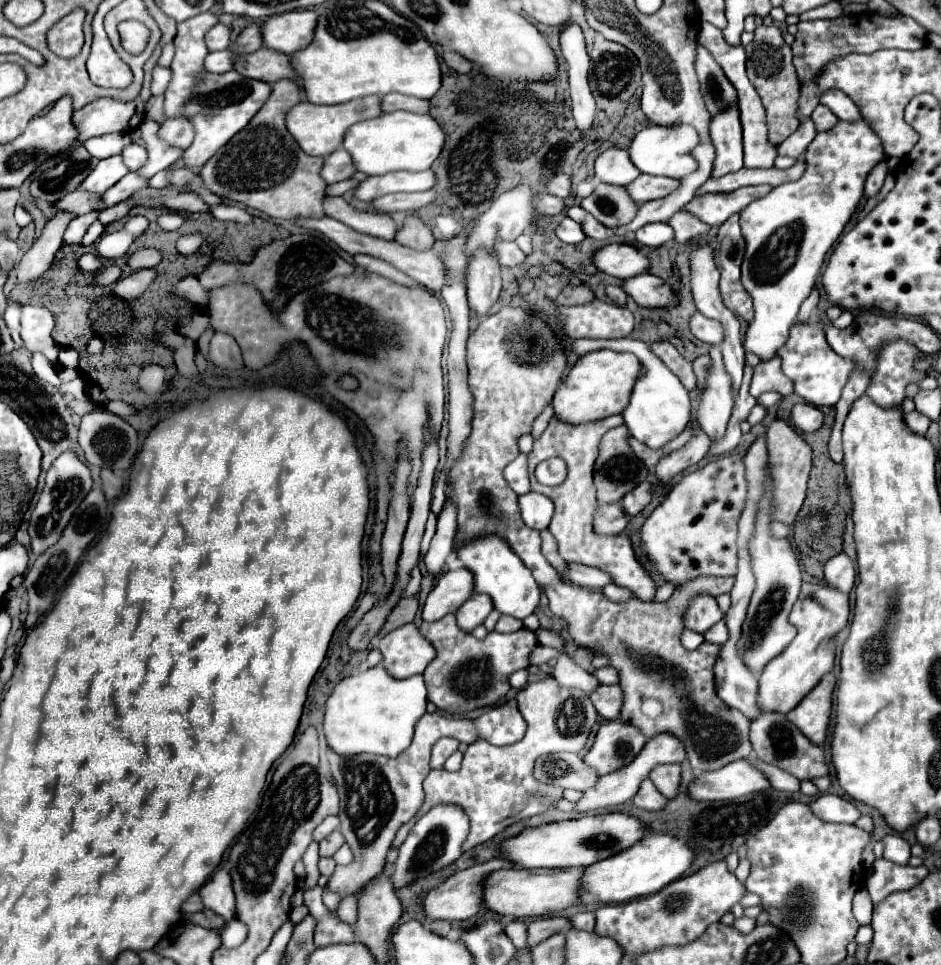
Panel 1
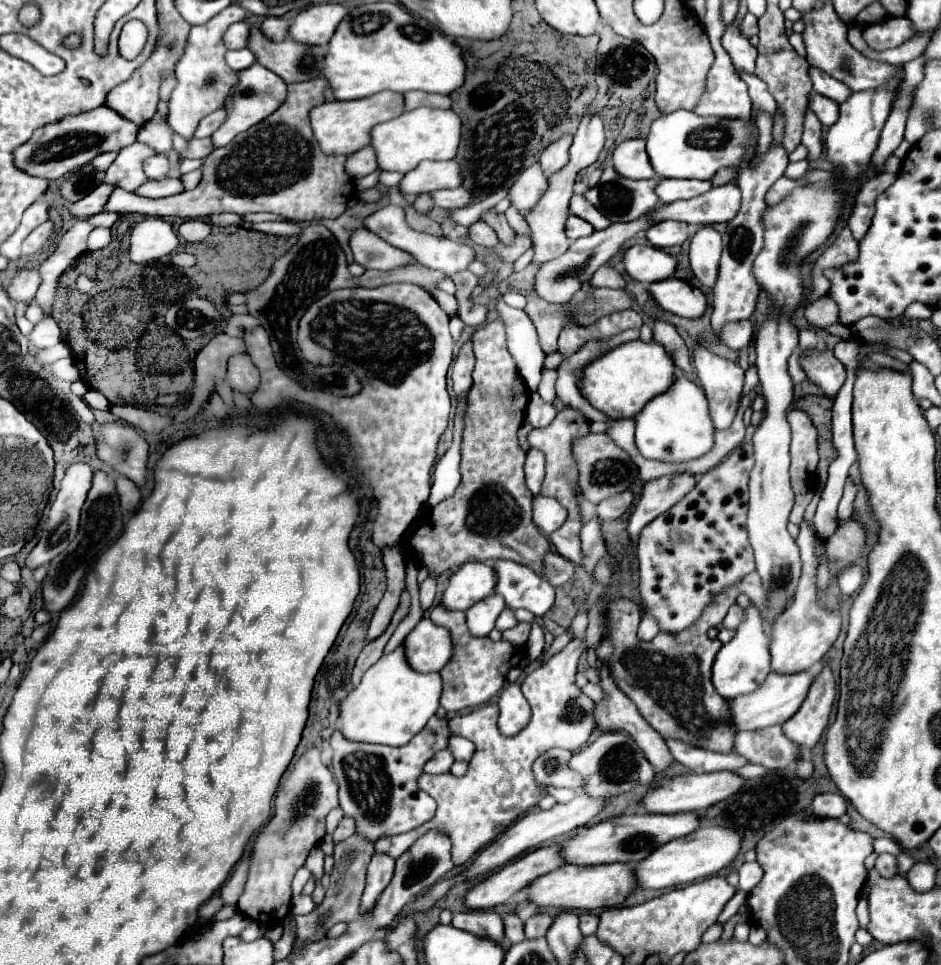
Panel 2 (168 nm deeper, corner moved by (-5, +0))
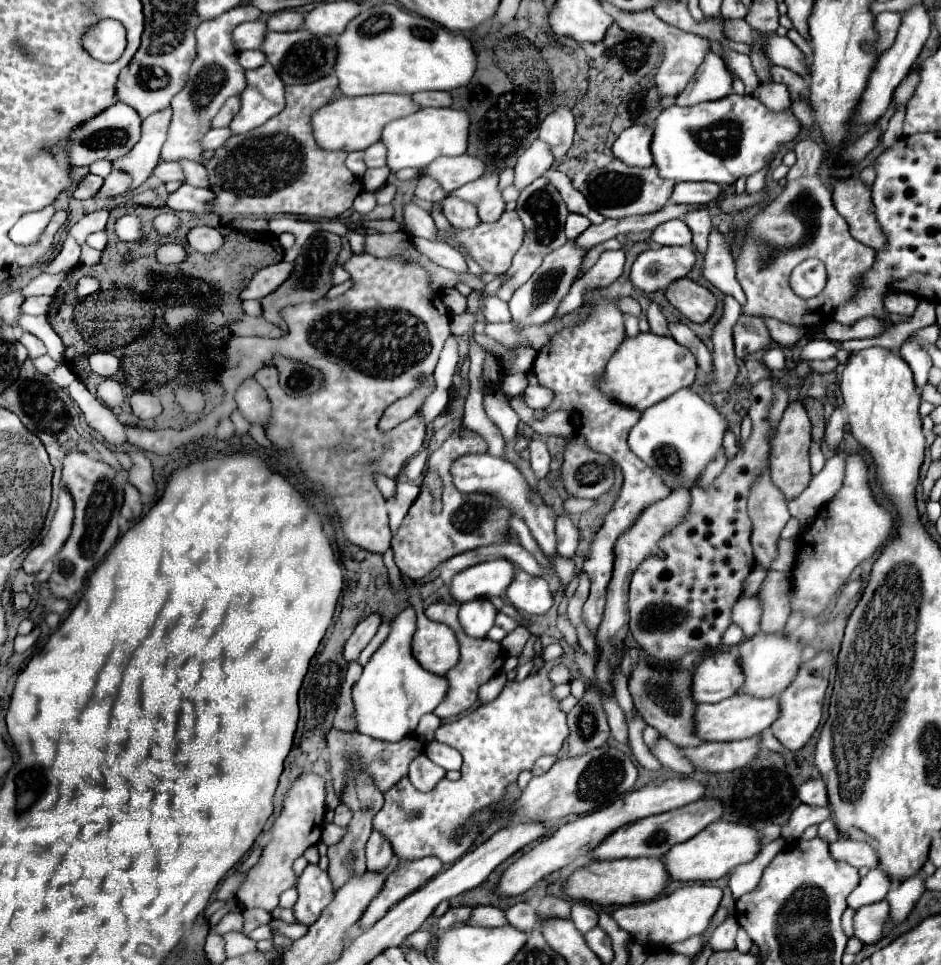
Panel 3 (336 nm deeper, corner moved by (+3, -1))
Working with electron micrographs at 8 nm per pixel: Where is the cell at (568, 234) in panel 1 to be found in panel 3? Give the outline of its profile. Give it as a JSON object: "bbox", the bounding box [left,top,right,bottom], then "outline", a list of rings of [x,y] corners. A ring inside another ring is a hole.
{"bbox":[565,214,589,240],"outline":[[[569,214],[567,216],[567,224],[565,224],[565,234],[569,240],[575,240],[575,236],[579,236],[583,230],[589,228],[589,220],[581,214]]]}

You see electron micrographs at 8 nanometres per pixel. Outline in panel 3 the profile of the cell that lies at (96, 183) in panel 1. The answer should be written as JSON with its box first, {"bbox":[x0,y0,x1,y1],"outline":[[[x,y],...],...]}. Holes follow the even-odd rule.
{"bbox":[113,108,171,188],"outline":[[[165,108],[145,118],[141,140],[133,146],[129,154],[113,162],[117,170],[125,170],[133,176],[131,188],[137,188],[139,184],[143,184],[151,176],[153,168],[159,164],[159,152],[167,140],[169,122],[171,122],[171,108]]]}

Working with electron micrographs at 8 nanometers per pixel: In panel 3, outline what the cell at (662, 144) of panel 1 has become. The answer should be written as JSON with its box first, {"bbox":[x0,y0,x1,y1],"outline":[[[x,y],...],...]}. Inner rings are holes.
{"bbox":[651,94,801,186],"outline":[[[729,94],[729,96],[723,96],[721,100],[701,102],[687,108],[681,108],[681,106],[665,108],[655,124],[651,152],[661,178],[671,178],[675,182],[707,180],[707,182],[731,186],[737,182],[737,178],[751,176],[763,170],[777,156],[781,146],[785,146],[787,142],[793,142],[799,136],[799,132],[801,132],[801,124],[791,110],[773,112],[759,98],[751,94],[743,94],[743,96]]]}

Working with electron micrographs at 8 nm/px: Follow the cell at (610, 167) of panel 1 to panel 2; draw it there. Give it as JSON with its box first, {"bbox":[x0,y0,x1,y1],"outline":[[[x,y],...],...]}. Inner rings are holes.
{"bbox":[613,139,655,179],"outline":[[[629,139],[615,147],[613,169],[627,179],[651,179],[655,171],[645,151],[645,139]]]}

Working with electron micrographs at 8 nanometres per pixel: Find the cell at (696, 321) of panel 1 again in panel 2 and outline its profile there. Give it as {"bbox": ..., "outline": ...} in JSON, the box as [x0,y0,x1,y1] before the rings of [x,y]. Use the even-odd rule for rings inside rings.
{"bbox":[719,321,753,349],"outline":[[[733,321],[733,323],[725,323],[719,331],[719,339],[731,347],[731,349],[743,349],[751,343],[753,339],[753,325],[751,321]]]}

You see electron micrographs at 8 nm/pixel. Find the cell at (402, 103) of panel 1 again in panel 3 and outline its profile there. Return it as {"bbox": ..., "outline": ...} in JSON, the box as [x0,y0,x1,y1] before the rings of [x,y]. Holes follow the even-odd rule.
{"bbox":[413,92,453,106],"outline":[[[417,92],[413,94],[413,100],[419,106],[451,106],[453,98],[451,92]]]}

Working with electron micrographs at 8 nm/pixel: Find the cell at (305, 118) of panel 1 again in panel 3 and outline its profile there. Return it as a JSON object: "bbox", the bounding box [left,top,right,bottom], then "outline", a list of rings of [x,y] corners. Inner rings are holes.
{"bbox":[313,94,419,150],"outline":[[[375,94],[375,96],[357,96],[357,98],[339,98],[329,102],[325,108],[313,114],[313,132],[321,148],[325,150],[365,150],[371,144],[381,140],[385,124],[409,116],[419,108],[413,104],[411,96],[405,94]]]}

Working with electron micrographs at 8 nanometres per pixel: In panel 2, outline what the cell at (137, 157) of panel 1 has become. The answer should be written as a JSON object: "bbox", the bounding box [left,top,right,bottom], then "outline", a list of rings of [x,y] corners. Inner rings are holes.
{"bbox":[145,155,169,179],"outline":[[[151,155],[145,161],[145,175],[149,179],[161,179],[161,177],[165,177],[167,169],[169,169],[169,161],[167,161],[165,155]]]}

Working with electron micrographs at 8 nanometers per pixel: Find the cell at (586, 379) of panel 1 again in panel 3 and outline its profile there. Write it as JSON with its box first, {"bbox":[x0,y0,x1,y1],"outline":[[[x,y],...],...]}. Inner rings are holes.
{"bbox":[601,332,697,412],"outline":[[[653,332],[625,338],[619,350],[613,354],[601,380],[601,390],[613,396],[617,402],[631,406],[639,412],[665,400],[681,388],[689,388],[697,376],[697,360],[689,348],[677,344],[673,338],[657,336]]]}

